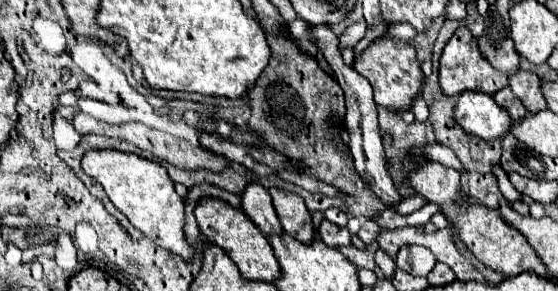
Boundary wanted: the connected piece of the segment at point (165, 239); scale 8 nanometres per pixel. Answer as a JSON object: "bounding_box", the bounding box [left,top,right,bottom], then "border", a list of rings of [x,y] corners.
{"bounding_box":[82,149,194,261],"border":[[[104,149],[104,151],[88,151],[82,157],[82,167],[86,175],[102,183],[114,207],[120,213],[124,213],[138,231],[142,231],[148,239],[152,239],[162,249],[168,249],[170,253],[182,257],[184,261],[192,259],[194,245],[190,245],[184,235],[184,225],[186,225],[184,201],[174,191],[174,181],[168,177],[164,165],[144,159],[136,153]]]}

